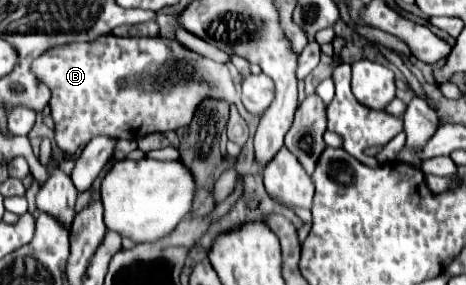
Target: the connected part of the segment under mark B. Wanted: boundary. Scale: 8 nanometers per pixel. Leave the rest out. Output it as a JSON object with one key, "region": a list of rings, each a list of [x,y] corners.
{"region":[[[103,35],[93,43],[69,43],[69,45],[55,47],[53,51],[47,51],[45,55],[37,57],[33,61],[31,69],[51,89],[49,105],[51,105],[51,115],[53,115],[53,121],[55,121],[55,139],[57,139],[57,145],[61,147],[61,151],[65,151],[65,153],[75,153],[79,147],[85,147],[95,135],[109,135],[113,139],[135,139],[137,141],[137,139],[141,139],[141,137],[145,137],[149,133],[175,131],[175,129],[187,127],[191,123],[191,117],[193,117],[197,105],[205,97],[219,97],[219,99],[225,99],[227,103],[233,103],[235,97],[237,97],[233,81],[231,81],[231,75],[229,75],[225,65],[215,63],[211,59],[205,59],[201,55],[195,55],[195,53],[187,51],[185,47],[181,47],[175,39],[163,39],[163,37],[113,37],[113,35]]]}

